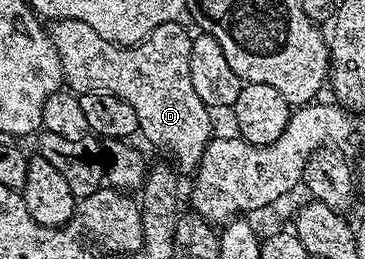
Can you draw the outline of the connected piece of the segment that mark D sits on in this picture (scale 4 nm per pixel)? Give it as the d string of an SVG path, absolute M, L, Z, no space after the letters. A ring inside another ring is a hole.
M57 20L50 25L49 35L53 46L57 50L57 58L61 58L61 70L63 71L63 83L75 94L113 94L121 98L121 102L129 102L133 106L133 114L137 114L139 132L151 144L160 144L168 152L170 163L180 173L191 174L199 167L201 158L205 154L205 146L213 139L211 132L212 109L208 108L201 98L197 98L197 90L193 90L193 77L189 75L189 54L191 53L192 33L183 29L182 23L166 23L165 26L157 26L147 35L142 44L120 46L110 44L93 26L76 20Z

